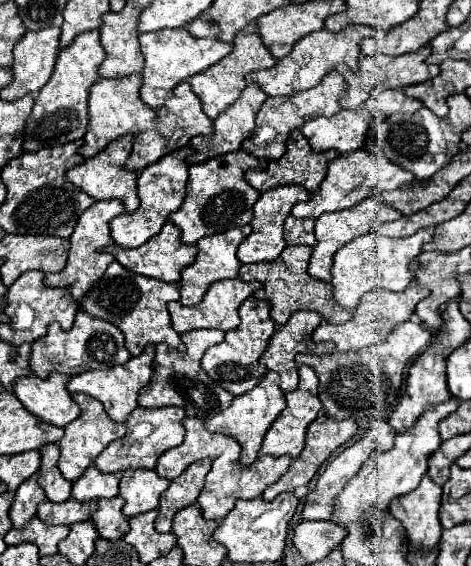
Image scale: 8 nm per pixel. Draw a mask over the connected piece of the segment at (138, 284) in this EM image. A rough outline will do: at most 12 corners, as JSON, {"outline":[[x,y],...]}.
{"outline":[[114,261],[82,309],[112,321],[126,349],[182,351],[166,305],[178,283],[130,275]]}

